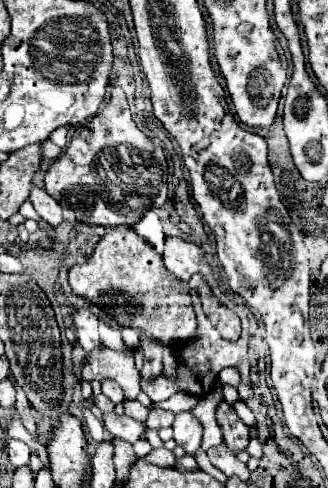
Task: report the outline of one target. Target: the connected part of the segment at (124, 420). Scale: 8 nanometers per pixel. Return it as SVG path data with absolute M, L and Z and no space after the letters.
M112 412L112 414L104 414L104 416L102 416L102 422L104 422L106 430L108 430L114 438L120 436L120 438L128 440L130 444L134 444L134 442L140 438L140 434L146 430L144 424L128 418L128 416L118 416L118 414L114 414L114 412Z

